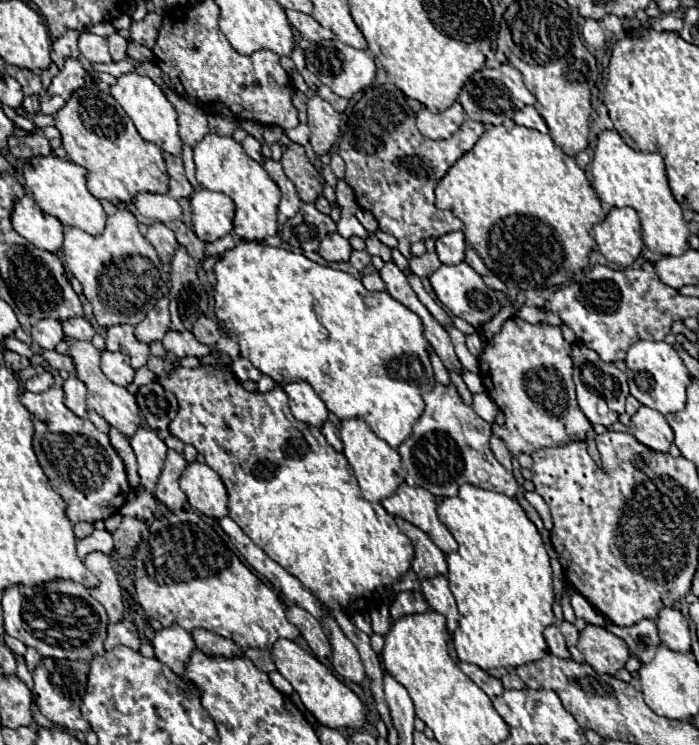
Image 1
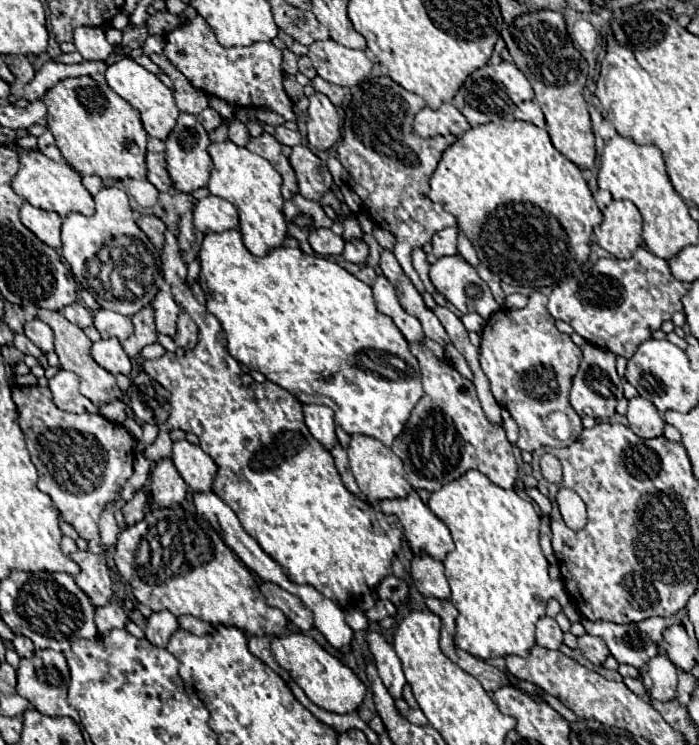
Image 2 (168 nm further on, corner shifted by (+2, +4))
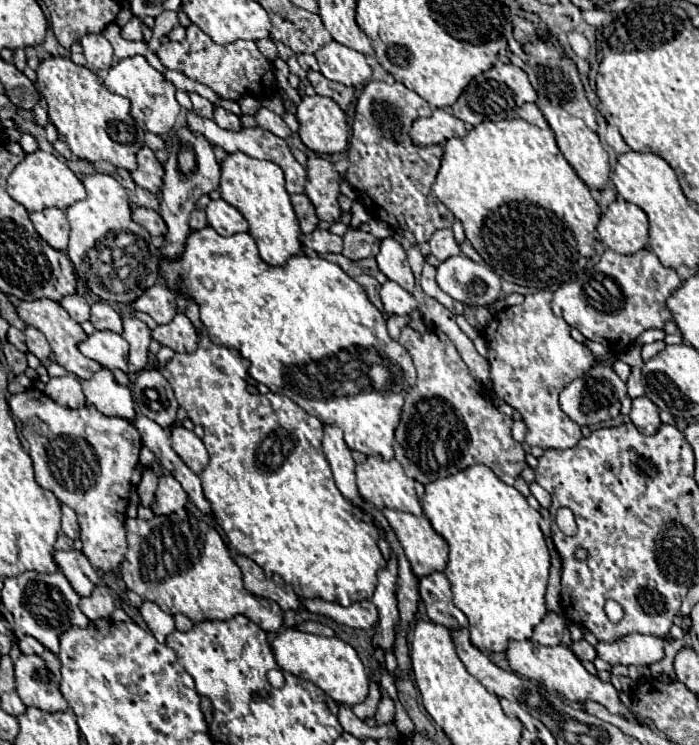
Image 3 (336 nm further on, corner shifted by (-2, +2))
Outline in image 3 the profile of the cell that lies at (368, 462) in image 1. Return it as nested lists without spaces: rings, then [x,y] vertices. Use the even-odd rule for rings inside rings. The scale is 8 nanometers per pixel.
[[[368,455],[364,463],[356,465],[356,483],[364,499],[372,501],[378,509],[390,507],[420,515],[422,507],[414,491],[414,479],[408,479],[396,459],[382,459]]]

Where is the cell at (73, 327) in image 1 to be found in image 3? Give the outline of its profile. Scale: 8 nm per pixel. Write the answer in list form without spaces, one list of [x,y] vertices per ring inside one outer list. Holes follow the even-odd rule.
[[[70,295],[70,297],[64,297],[60,301],[60,305],[68,311],[68,315],[76,321],[76,323],[84,323],[90,319],[90,305],[84,297],[80,295]]]

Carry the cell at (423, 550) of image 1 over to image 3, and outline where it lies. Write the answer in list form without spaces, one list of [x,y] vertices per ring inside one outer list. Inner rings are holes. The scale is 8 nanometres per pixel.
[[[430,573],[420,579],[420,597],[426,603],[430,621],[444,627],[466,627],[466,615],[452,603],[450,583],[444,573]]]

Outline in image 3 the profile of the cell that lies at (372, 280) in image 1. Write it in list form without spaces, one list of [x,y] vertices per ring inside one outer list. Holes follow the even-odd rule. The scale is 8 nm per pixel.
[[[386,281],[382,285],[380,297],[388,315],[410,315],[416,309],[416,299],[394,281]]]

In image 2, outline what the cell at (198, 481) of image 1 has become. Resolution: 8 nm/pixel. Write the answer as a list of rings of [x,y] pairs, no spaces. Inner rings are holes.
[[[186,439],[174,441],[172,461],[190,491],[212,491],[212,481],[218,467],[198,445],[188,443]]]

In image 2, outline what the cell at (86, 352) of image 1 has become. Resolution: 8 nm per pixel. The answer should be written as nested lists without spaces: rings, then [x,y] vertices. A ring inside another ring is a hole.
[[[38,309],[36,317],[40,321],[44,321],[46,325],[50,325],[50,329],[54,331],[54,351],[60,359],[60,367],[62,369],[68,369],[72,373],[76,373],[80,377],[80,393],[84,397],[88,397],[94,405],[98,403],[104,403],[106,399],[114,399],[114,395],[122,395],[122,391],[118,389],[116,385],[116,379],[112,373],[108,373],[106,369],[102,369],[90,355],[90,347],[92,347],[92,341],[84,335],[84,331],[70,323],[62,313],[58,311],[50,311],[50,309]]]

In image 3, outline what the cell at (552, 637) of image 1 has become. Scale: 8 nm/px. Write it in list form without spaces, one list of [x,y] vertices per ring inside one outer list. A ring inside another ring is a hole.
[[[548,613],[540,625],[534,627],[532,641],[540,645],[560,645],[564,631],[564,619],[556,613]]]

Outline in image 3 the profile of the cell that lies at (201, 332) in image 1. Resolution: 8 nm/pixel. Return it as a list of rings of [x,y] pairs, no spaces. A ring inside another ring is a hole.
[[[176,313],[176,317],[170,323],[158,325],[152,331],[152,339],[156,339],[160,345],[174,349],[176,353],[192,353],[198,343],[196,329],[186,317],[186,313]]]

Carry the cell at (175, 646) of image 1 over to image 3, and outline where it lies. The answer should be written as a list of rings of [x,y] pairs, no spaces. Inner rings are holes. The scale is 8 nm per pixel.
[[[146,601],[146,603],[140,607],[140,613],[142,613],[142,617],[144,617],[148,629],[152,631],[152,635],[156,637],[158,643],[164,643],[164,641],[166,641],[166,635],[176,629],[174,617],[168,615],[168,613],[164,613],[156,603]]]

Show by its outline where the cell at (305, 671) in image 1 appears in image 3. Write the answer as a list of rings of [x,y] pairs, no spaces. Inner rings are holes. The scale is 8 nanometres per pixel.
[[[286,629],[286,631],[280,631],[272,639],[270,645],[274,651],[276,663],[284,671],[288,671],[296,677],[302,677],[306,681],[312,681],[338,705],[352,707],[352,705],[362,703],[366,699],[368,685],[370,685],[368,675],[366,675],[366,667],[360,661],[354,647],[350,647],[348,643],[344,643],[336,637],[318,637],[318,635],[302,633],[296,629]]]

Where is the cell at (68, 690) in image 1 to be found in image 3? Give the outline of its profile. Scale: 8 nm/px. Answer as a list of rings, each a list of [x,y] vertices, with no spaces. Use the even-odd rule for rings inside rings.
[[[50,651],[18,657],[14,663],[16,691],[24,705],[38,707],[46,713],[68,711],[68,701],[60,693],[60,667],[60,659]]]

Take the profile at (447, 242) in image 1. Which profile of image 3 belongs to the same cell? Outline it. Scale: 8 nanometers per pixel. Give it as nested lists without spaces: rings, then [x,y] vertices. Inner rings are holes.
[[[438,229],[430,237],[430,249],[432,249],[432,255],[438,261],[446,261],[452,255],[460,255],[460,247],[458,247],[458,243],[454,239],[452,229]]]

